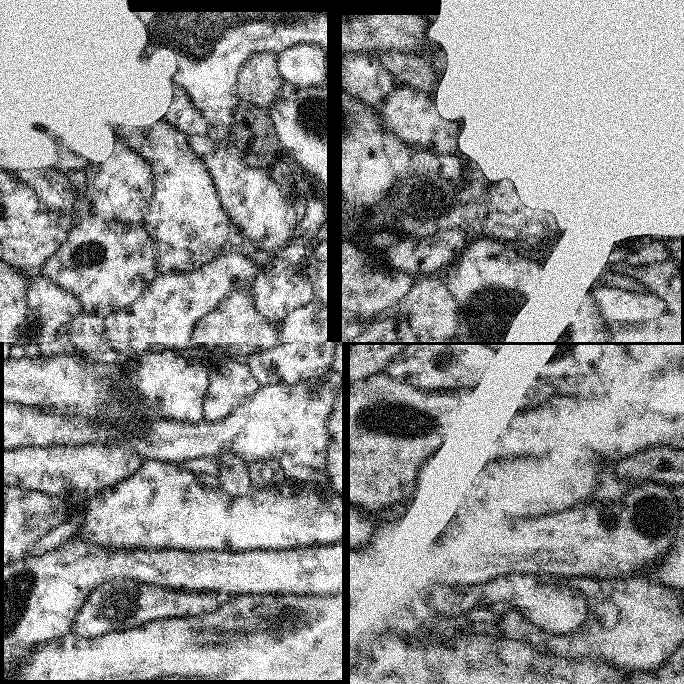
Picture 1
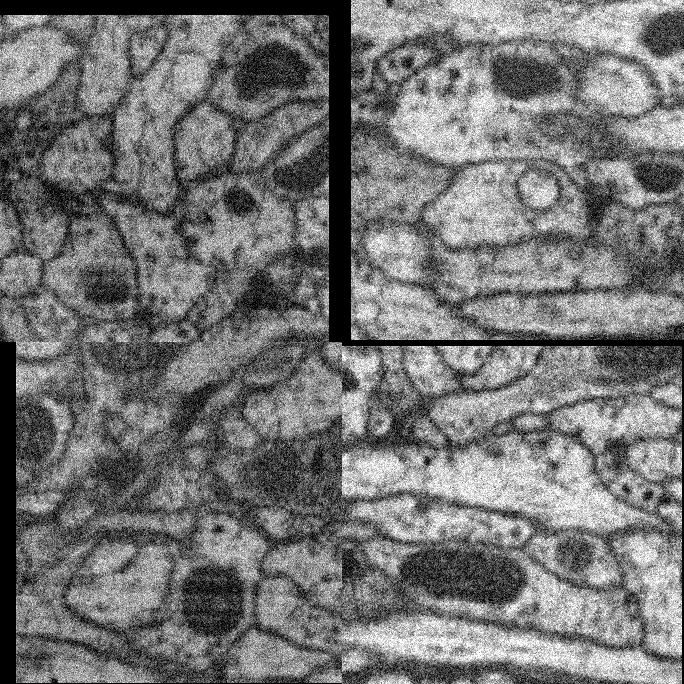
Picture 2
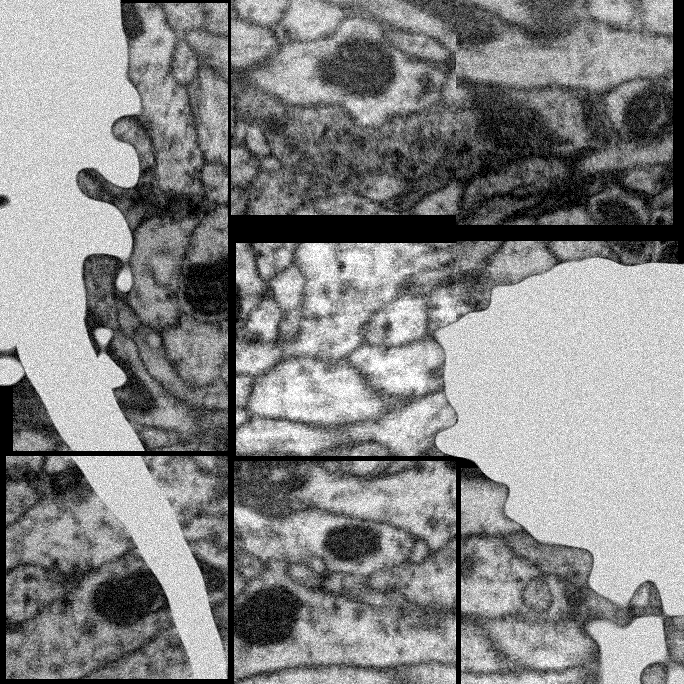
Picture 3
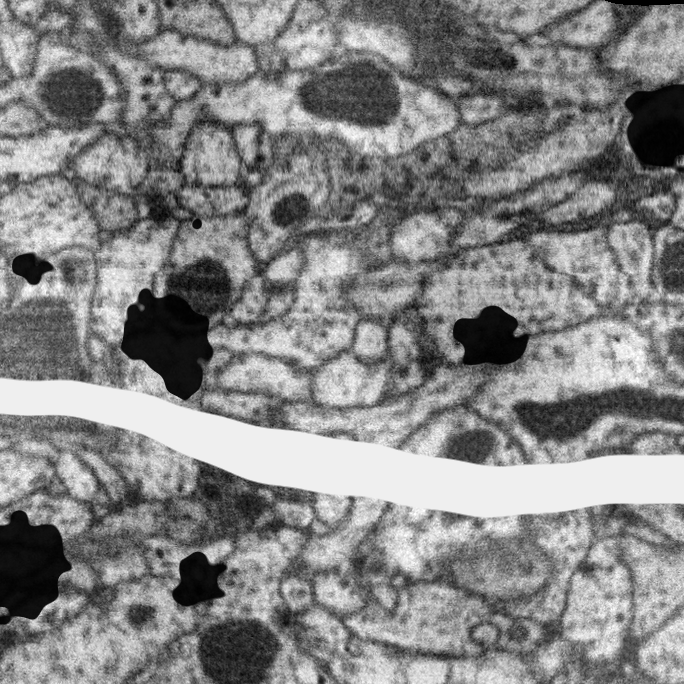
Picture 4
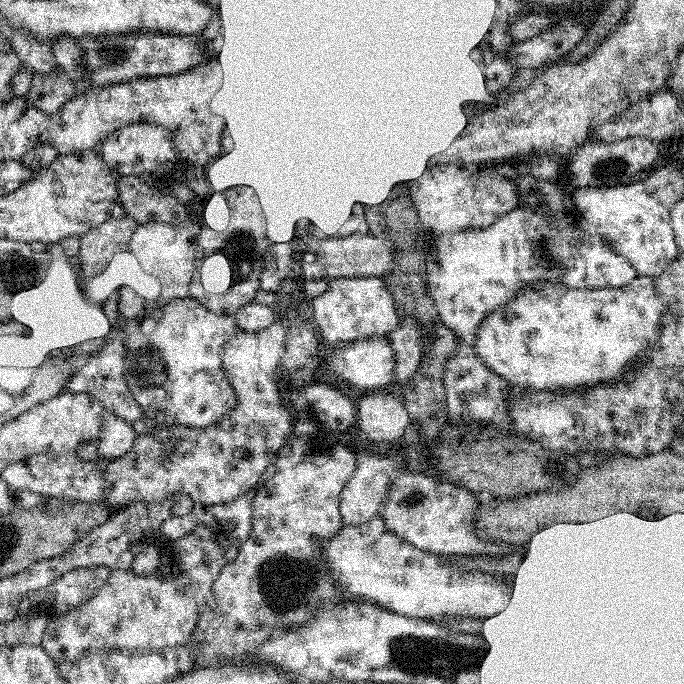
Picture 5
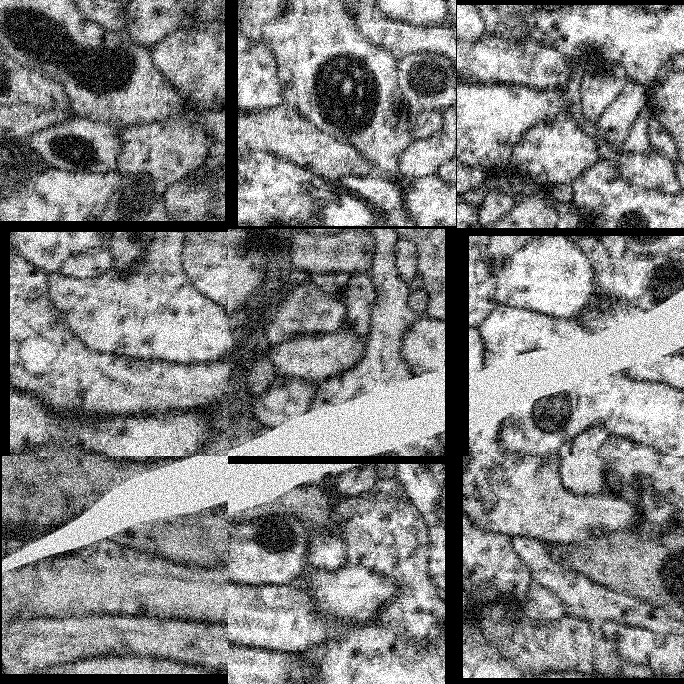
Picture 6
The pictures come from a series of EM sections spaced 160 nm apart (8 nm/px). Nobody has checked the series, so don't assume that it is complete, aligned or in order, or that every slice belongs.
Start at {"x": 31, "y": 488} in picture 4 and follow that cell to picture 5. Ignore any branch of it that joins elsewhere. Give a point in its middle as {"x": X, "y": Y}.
{"x": 59, "y": 426}

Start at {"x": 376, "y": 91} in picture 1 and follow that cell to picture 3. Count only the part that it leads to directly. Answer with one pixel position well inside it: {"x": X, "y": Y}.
{"x": 309, "y": 18}

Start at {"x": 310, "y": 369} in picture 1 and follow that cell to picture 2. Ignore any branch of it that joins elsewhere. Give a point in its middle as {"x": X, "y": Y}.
{"x": 56, "y": 327}

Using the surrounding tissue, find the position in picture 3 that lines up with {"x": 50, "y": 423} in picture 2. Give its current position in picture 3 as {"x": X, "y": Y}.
{"x": 620, "y": 102}

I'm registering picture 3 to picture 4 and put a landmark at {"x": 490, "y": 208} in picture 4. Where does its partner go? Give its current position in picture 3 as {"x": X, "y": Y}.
{"x": 493, "y": 185}

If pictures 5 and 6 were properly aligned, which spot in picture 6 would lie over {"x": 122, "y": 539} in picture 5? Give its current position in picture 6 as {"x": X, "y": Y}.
{"x": 573, "y": 576}

